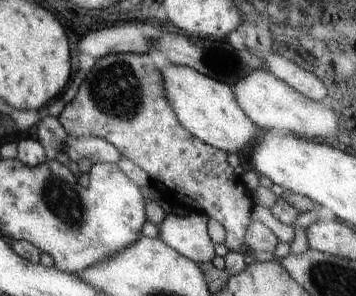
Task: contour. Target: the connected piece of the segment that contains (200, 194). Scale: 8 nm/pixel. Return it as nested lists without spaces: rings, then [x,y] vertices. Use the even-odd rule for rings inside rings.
[[[117,53],[97,58],[81,80],[74,98],[65,104],[56,119],[67,136],[95,136],[115,146],[119,154],[145,170],[151,186],[162,201],[183,204],[188,212],[203,213],[206,217],[217,220],[225,231],[224,244],[228,252],[245,252],[244,236],[253,221],[251,214],[255,207],[249,190],[241,183],[240,176],[233,174],[225,159],[228,153],[195,138],[177,122],[177,116],[165,98],[159,61],[152,54]]]

